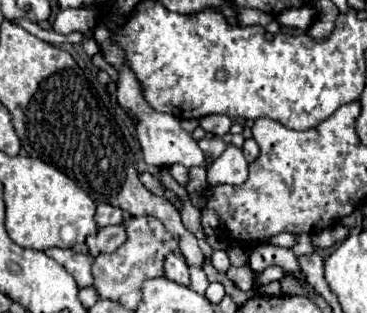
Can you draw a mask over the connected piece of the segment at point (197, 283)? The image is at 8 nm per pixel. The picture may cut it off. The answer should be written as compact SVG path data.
M191 266L191 268L189 268L189 274L191 274L191 284L189 284L189 286L191 286L195 292L205 294L205 290L207 290L207 286L209 286L209 280L207 280L205 272L203 272L201 268Z

